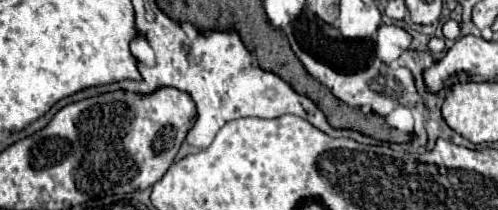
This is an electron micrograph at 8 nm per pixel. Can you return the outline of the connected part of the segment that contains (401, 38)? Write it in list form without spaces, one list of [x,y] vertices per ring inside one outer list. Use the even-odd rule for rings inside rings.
[[[381,24],[381,28],[377,30],[377,58],[383,64],[391,64],[393,60],[397,60],[409,48],[409,44],[411,34],[395,24]]]

